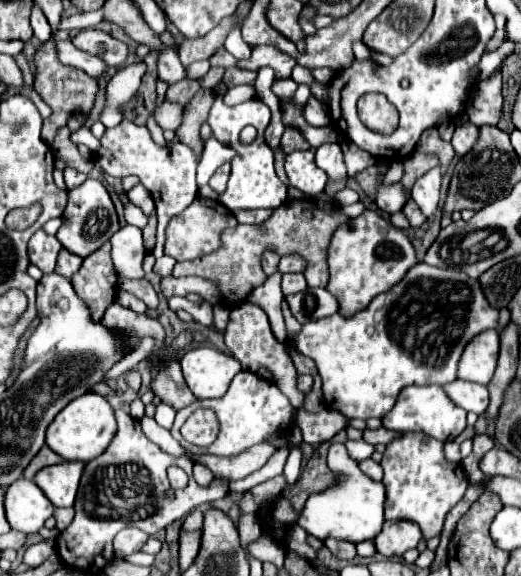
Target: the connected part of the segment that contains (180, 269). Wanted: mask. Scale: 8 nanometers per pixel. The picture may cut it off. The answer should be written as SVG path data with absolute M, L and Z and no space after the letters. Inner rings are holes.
M289 199L285 205L275 209L271 219L261 225L237 225L233 229L225 229L221 233L221 247L209 255L203 255L193 261L177 263L173 269L173 277L195 275L203 279L211 279L217 283L221 301L225 307L235 305L237 301L245 301L247 293L265 283L265 273L261 269L261 253L265 249L275 249L279 253L287 253L291 247L289 237L303 237L303 253L307 259L307 285L309 287L327 287L329 283L329 267L327 267L327 247L333 231L345 223L349 217L343 213L325 213L317 207L313 199Z

